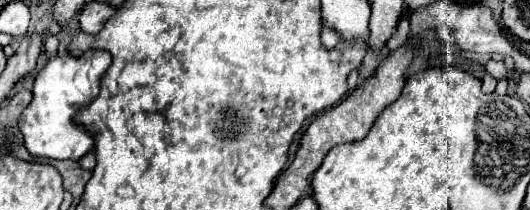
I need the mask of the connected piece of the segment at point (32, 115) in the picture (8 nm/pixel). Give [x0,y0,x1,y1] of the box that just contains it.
[18,35,112,161]

